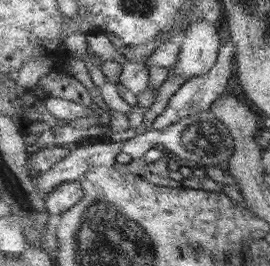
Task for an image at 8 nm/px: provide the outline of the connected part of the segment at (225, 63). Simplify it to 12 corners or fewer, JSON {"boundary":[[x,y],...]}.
{"boundary":[[229,38],[207,76],[183,83],[151,128],[212,109],[236,67]]}

